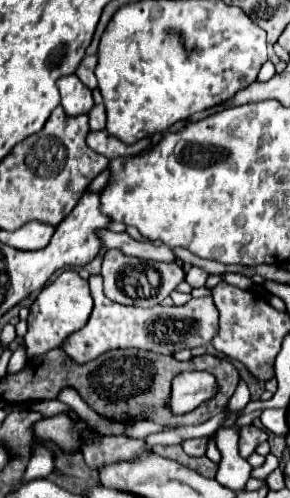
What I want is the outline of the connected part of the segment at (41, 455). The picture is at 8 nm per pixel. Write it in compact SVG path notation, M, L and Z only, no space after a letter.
M36 442L32 448L32 456L24 474L24 482L30 480L38 480L38 478L46 478L50 472L54 470L54 452L50 448L46 448L44 442Z

